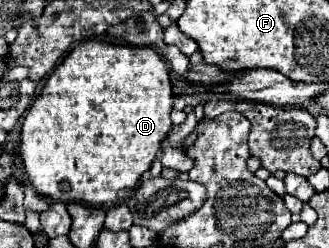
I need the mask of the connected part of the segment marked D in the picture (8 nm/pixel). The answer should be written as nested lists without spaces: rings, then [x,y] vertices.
[[[95,39],[81,41],[63,61],[61,65],[53,71],[53,75],[47,79],[41,95],[33,101],[29,113],[23,119],[23,129],[21,129],[21,157],[25,159],[25,169],[29,175],[31,185],[51,201],[63,201],[63,203],[87,203],[87,205],[117,205],[123,197],[125,191],[133,189],[135,183],[141,179],[145,171],[151,169],[157,151],[161,149],[163,139],[169,135],[173,121],[171,121],[171,111],[173,111],[173,93],[171,93],[171,79],[169,79],[169,67],[163,61],[163,57],[153,51],[151,47],[129,47],[129,45],[113,45],[113,43],[101,43]]]

